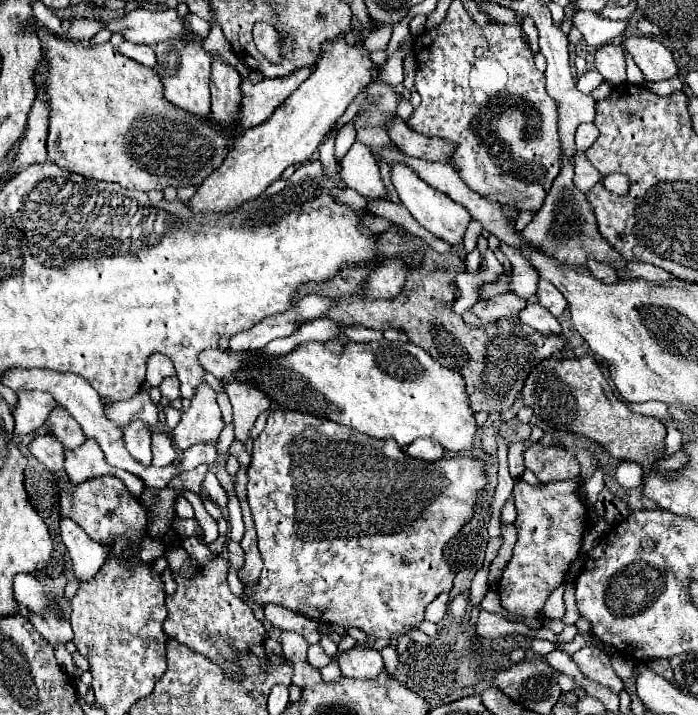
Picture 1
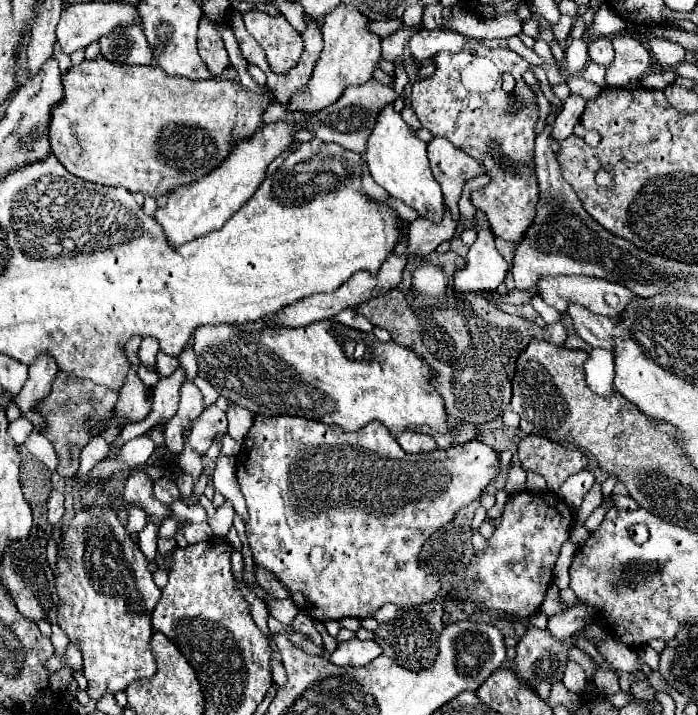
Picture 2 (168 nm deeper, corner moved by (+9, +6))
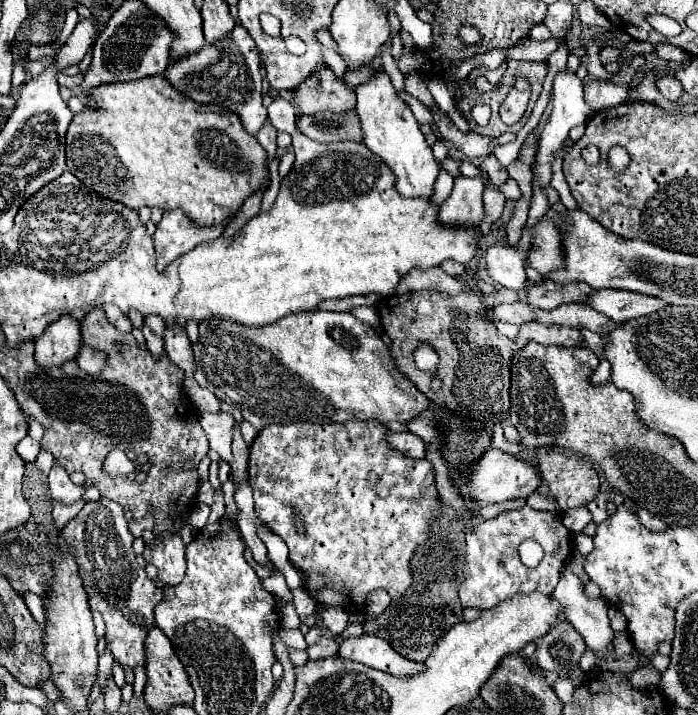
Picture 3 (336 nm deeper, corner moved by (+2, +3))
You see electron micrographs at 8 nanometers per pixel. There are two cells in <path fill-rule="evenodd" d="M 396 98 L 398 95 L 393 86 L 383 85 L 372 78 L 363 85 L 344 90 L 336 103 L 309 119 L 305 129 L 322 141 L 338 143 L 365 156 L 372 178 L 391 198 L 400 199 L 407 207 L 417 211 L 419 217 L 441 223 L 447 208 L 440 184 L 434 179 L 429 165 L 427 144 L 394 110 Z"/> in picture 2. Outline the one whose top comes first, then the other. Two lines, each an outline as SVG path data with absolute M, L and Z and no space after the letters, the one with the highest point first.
M372 78L363 85L348 87L344 90L336 103L309 119L305 129L313 132L316 138L322 141L338 143L339 146L362 155L367 149L368 138L376 125L378 115L384 107L393 104L396 98L398 95L394 92L393 86L383 85Z
M393 104L384 107L363 156L367 160L367 168L374 181L390 194L391 198L400 199L407 207L417 211L419 217L432 223L441 223L447 211L440 184L436 182L427 157L427 144L416 135L417 131L407 125L394 110Z

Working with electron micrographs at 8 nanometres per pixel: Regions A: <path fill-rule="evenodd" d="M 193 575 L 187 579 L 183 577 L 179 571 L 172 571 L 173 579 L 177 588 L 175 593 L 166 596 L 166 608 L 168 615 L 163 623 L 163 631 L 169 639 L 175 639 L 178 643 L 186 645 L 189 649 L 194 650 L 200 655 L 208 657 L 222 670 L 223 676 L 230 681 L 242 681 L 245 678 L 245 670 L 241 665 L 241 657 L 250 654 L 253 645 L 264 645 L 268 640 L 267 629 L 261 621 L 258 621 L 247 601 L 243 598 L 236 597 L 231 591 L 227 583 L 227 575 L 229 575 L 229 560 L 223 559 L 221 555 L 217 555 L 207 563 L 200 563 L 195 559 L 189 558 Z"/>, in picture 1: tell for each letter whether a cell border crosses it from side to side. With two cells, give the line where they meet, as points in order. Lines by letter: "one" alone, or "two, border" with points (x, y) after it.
A: one

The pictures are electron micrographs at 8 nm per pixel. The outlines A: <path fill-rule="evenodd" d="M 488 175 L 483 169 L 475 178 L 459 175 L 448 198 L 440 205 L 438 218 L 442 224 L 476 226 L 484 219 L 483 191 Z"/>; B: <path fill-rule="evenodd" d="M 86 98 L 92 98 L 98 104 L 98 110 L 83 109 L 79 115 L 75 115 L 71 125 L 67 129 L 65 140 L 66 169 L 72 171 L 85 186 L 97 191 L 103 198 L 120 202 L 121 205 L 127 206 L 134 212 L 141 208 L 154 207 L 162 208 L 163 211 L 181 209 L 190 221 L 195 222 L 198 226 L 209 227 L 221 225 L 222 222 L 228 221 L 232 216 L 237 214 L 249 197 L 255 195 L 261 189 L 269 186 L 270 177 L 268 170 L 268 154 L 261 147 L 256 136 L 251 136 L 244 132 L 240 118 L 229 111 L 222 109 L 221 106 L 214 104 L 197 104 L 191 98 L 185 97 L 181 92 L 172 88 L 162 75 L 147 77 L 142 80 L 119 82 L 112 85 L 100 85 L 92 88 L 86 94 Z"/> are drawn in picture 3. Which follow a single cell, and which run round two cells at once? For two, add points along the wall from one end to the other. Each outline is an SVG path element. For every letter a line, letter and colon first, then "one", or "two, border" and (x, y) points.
A: one
B: one

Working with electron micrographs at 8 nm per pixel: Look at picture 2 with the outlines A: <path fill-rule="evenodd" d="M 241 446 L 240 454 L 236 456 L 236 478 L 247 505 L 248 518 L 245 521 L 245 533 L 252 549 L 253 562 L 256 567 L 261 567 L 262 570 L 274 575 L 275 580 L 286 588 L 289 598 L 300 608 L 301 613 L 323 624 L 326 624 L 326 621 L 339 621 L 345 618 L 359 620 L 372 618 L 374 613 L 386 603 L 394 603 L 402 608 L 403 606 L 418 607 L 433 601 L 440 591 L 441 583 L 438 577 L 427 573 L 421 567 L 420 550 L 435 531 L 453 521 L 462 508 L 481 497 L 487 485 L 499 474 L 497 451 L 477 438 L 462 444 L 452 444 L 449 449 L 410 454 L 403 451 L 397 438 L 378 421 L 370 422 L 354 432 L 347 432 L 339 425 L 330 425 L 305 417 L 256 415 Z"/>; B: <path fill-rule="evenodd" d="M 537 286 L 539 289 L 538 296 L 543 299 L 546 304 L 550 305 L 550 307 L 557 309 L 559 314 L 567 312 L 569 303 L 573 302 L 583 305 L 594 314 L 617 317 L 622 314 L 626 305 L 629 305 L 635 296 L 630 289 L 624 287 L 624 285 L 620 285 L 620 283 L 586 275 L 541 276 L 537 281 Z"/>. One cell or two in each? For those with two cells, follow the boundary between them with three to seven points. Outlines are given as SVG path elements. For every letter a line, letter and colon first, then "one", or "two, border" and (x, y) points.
A: one
B: one

